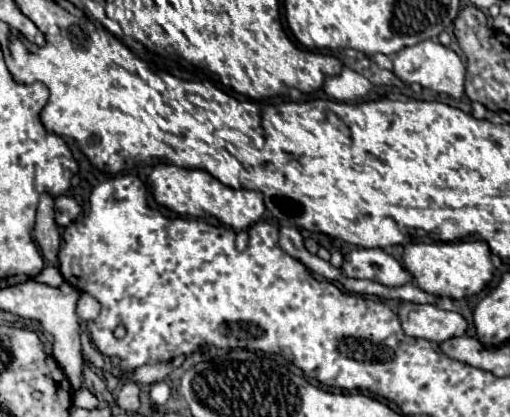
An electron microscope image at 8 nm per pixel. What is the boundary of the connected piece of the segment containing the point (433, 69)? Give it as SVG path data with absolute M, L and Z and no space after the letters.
M422 41L412 47L404 47L394 55L394 75L402 79L404 83L420 83L426 89L432 89L436 93L448 93L456 99L464 95L462 91L462 77L466 75L466 69L462 65L462 59L448 47L440 45L438 41Z

